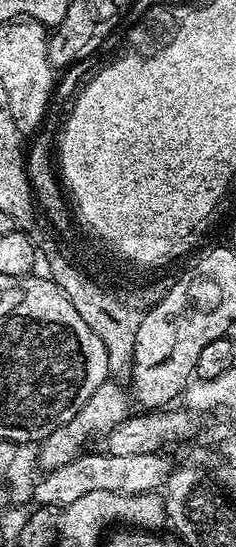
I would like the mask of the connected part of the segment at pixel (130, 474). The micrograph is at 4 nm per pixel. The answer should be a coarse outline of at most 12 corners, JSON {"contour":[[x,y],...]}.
{"contour":[[87,450],[39,478],[41,508],[161,488],[162,453]]}

